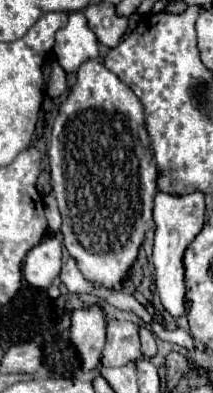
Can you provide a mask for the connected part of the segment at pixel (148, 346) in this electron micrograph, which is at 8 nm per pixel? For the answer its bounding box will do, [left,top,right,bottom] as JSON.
[139,325,157,357]

